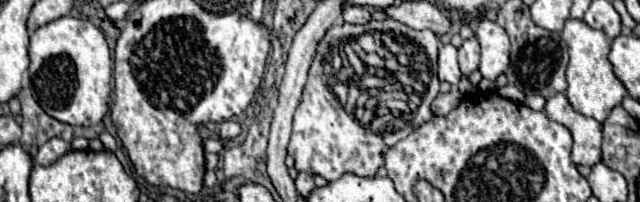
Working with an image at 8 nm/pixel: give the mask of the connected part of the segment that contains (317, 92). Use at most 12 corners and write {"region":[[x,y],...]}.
{"region":[[334,24],[319,41],[287,153],[327,181],[375,177],[388,147],[335,103],[330,47],[368,31]]}

